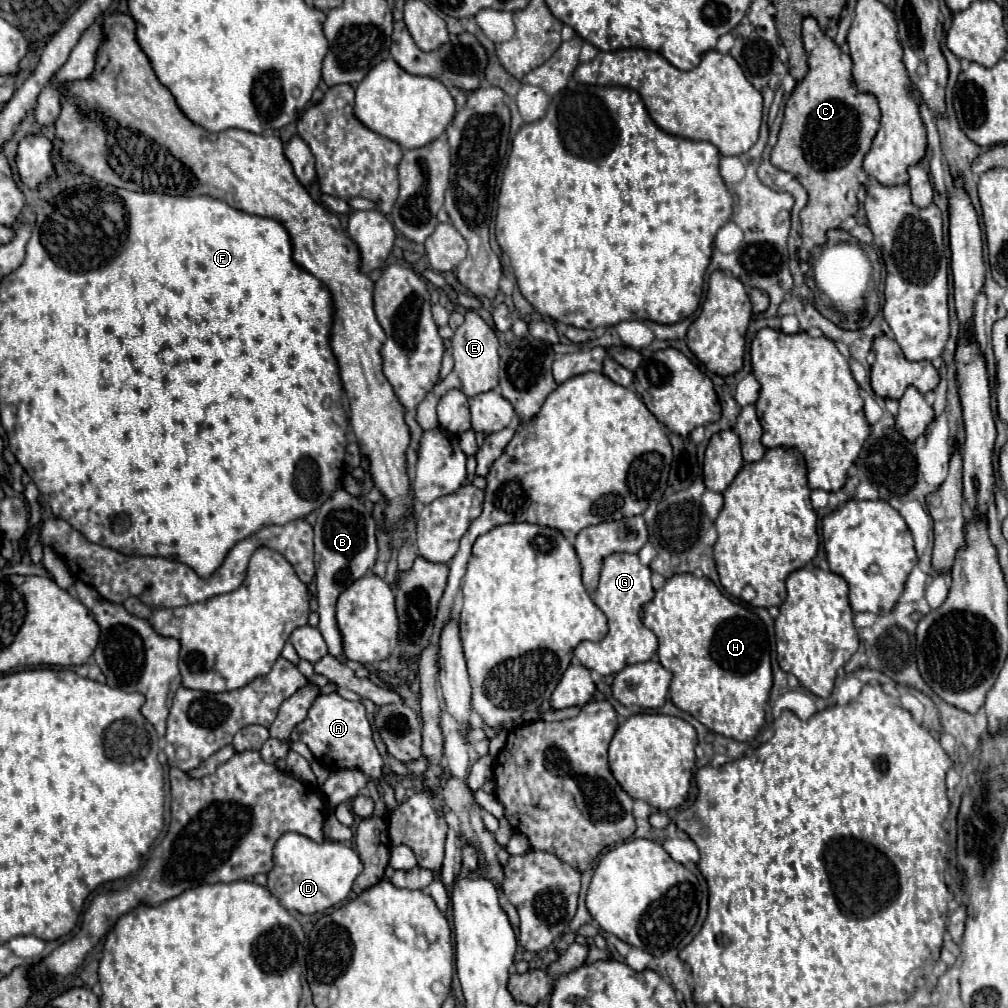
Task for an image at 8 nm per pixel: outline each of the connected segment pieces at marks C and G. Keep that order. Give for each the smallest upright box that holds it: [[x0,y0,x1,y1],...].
[[770,17,880,261],[574,553,658,675]]

